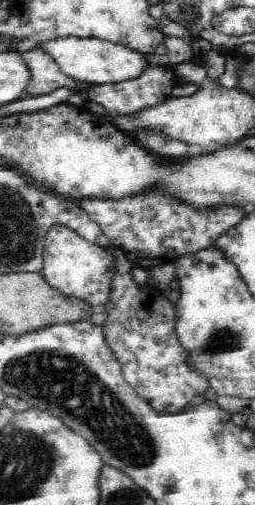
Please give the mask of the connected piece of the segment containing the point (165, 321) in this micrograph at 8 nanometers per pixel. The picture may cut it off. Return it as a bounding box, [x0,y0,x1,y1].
[99,243,211,414]

